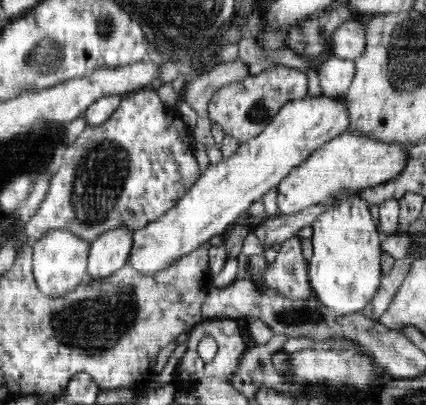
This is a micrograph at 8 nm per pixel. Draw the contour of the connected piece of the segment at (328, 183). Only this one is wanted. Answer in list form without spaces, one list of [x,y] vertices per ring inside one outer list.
[[[347,129],[340,136],[318,147],[280,182],[276,187],[279,193],[278,214],[292,214],[308,206],[329,202],[346,189],[363,190],[398,180],[410,147],[408,144],[395,144],[395,141],[376,140],[370,133]]]

